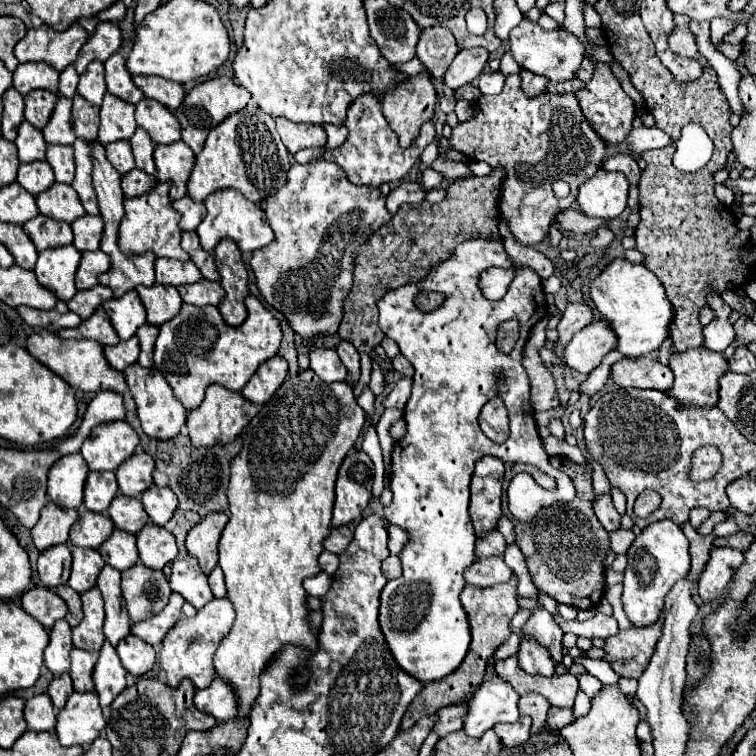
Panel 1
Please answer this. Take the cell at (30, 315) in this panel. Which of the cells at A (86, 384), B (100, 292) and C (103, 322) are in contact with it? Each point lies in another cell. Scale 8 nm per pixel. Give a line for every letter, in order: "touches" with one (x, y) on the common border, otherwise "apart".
A: touches (45, 330)
B: touches (73, 311)
C: touches (69, 327)

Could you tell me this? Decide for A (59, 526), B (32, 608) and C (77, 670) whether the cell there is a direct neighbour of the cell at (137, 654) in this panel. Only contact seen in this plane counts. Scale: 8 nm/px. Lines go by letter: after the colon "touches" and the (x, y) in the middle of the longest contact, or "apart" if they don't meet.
A: apart
B: apart
C: apart

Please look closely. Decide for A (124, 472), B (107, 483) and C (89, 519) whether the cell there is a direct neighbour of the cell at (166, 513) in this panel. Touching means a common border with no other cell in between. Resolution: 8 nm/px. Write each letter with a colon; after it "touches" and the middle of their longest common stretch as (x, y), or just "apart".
A: touches (145, 491)
B: apart
C: apart

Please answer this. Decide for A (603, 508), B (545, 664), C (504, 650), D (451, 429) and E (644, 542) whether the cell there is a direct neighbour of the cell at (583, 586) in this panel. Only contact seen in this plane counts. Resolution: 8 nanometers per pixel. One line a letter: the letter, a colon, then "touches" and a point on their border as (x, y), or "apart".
A: touches (599, 519)
B: apart
C: apart
D: touches (545, 452)
E: touches (630, 545)

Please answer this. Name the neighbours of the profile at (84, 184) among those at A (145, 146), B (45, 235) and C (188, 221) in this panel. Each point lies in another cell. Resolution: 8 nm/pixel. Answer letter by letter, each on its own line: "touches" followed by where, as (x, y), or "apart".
A: apart
B: apart
C: apart

